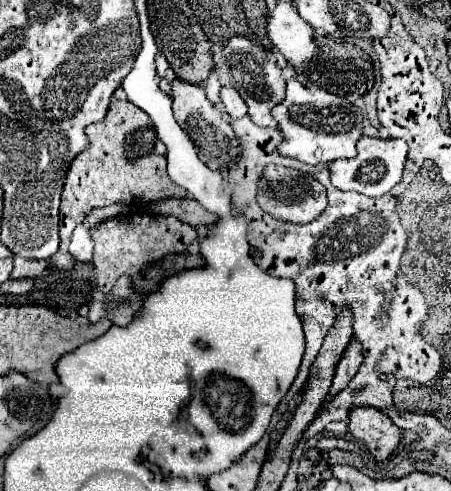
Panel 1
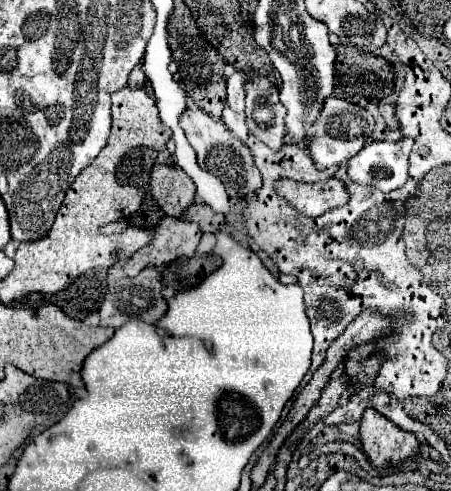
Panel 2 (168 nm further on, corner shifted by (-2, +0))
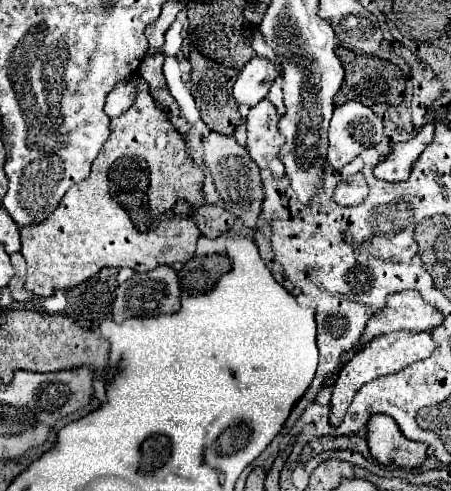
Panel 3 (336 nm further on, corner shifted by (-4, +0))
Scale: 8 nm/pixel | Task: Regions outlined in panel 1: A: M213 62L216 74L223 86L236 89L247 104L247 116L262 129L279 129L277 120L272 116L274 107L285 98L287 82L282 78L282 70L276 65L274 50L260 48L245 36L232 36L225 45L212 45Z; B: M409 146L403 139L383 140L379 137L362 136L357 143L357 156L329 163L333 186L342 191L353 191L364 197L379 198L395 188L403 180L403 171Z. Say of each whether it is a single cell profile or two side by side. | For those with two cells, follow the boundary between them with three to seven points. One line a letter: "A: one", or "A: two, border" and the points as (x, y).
A: one
B: one

